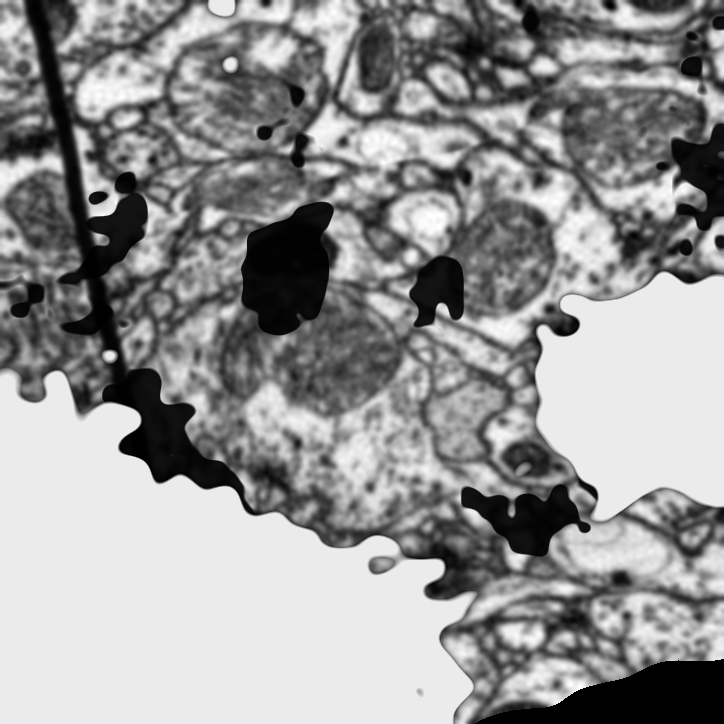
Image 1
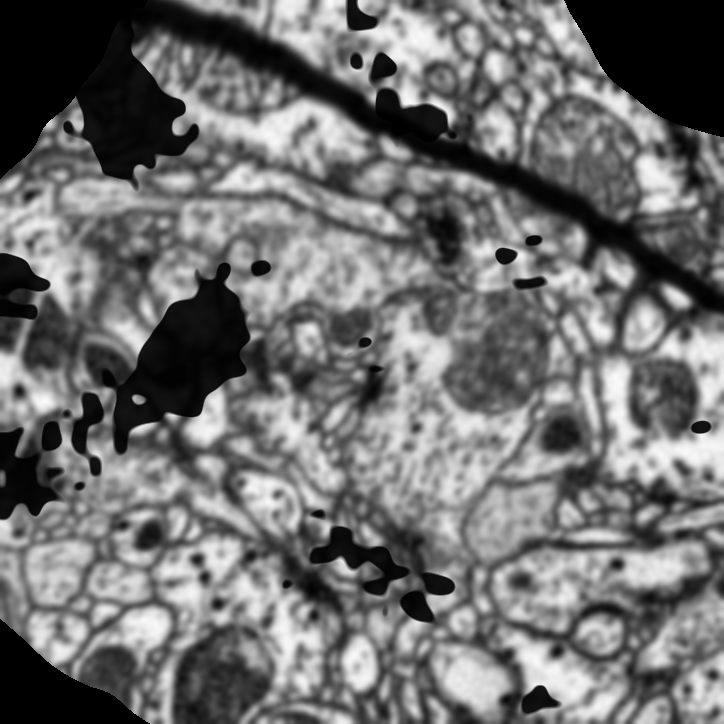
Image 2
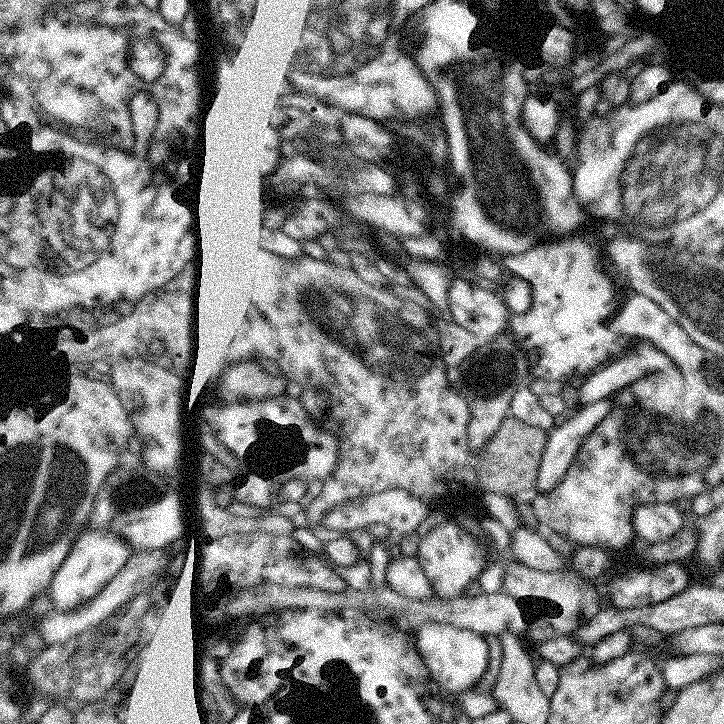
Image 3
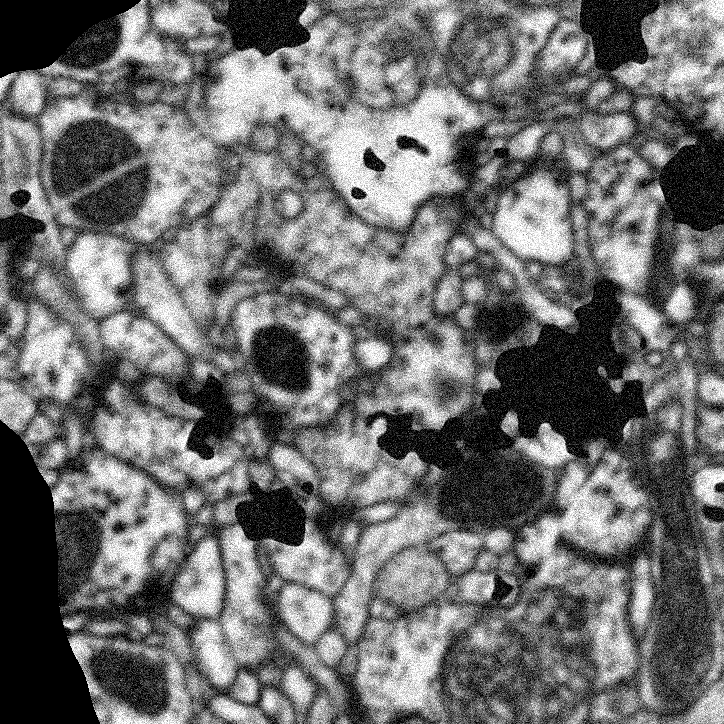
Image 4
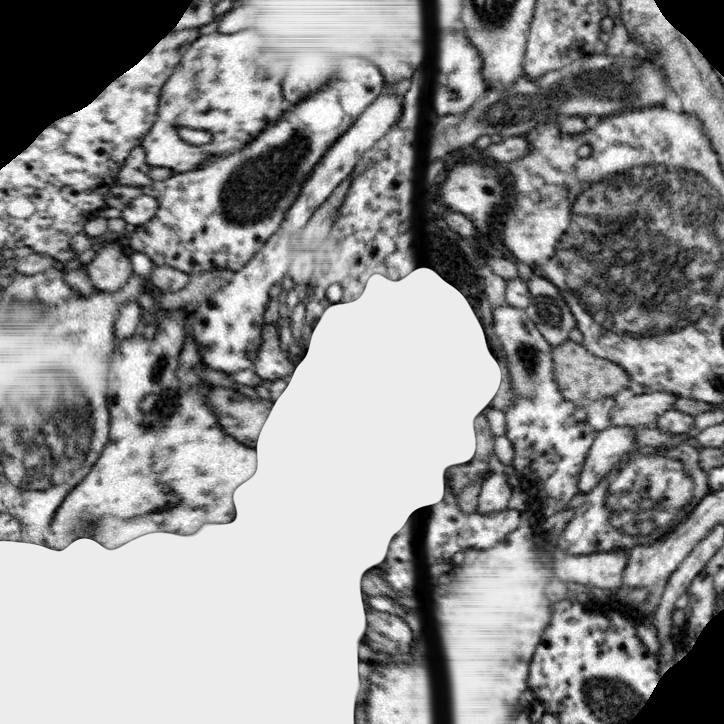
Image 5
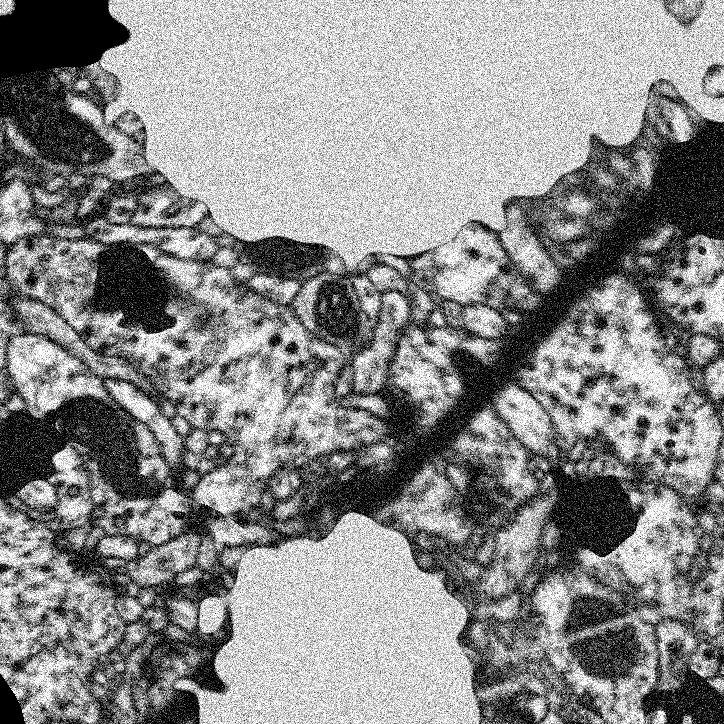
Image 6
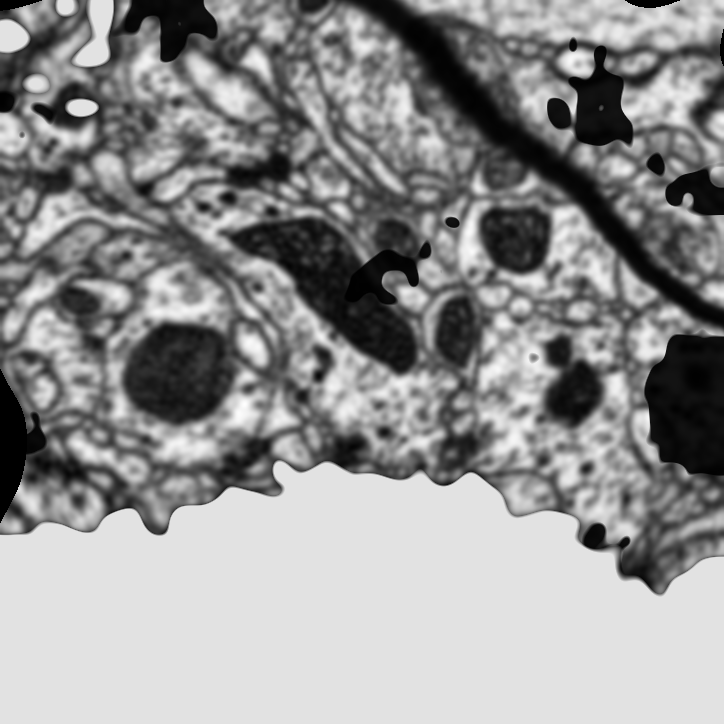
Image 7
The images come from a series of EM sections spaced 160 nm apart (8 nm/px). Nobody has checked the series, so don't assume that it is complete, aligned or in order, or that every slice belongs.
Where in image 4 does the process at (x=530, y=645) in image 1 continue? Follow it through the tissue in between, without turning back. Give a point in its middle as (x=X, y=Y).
(x=198, y=588)

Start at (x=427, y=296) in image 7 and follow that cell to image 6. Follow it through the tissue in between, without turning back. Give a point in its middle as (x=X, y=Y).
(x=281, y=288)

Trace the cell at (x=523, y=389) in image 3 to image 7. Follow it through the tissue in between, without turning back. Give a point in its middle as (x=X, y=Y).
(x=560, y=255)

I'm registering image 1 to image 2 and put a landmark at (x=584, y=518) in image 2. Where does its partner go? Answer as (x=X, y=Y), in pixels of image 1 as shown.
(x=522, y=384)

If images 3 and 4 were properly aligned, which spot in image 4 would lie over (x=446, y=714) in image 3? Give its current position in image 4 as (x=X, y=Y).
(x=152, y=620)

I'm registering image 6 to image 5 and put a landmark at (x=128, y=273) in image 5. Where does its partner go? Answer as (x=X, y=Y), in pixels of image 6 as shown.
(x=176, y=593)

